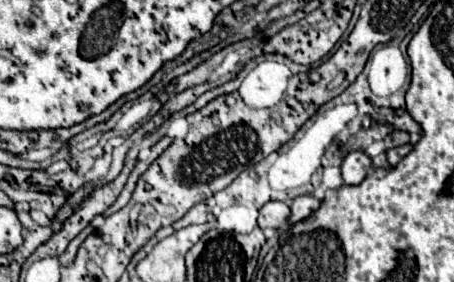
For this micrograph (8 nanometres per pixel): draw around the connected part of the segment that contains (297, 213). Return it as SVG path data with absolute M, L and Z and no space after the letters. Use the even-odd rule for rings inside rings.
M299 196L291 202L291 214L289 214L289 224L297 224L305 218L309 218L315 210L319 208L319 200L315 200L313 196Z

